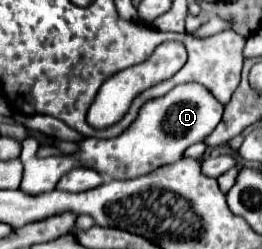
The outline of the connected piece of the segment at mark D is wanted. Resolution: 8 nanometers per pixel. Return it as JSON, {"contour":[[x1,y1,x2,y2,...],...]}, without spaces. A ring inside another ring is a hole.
{"contour":[[189,82,175,86,161,98,147,100,141,106,137,118,117,138,107,138,107,140,81,138,77,142,79,150,73,154,39,158,37,148,34,146,34,137,27,137,22,141,20,154,20,160,23,160,25,166,21,190,25,190,27,194,41,194,53,190,59,178,75,168,93,168,101,172,105,178,109,176,117,180,131,180,151,174,161,166,181,160,183,152,189,146,203,142,215,130,221,116,223,116,223,104,207,88,199,86,197,82]]}

